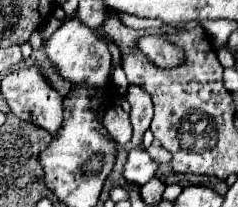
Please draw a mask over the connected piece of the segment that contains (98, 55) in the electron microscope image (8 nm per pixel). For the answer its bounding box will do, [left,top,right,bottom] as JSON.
[46,20,110,88]

